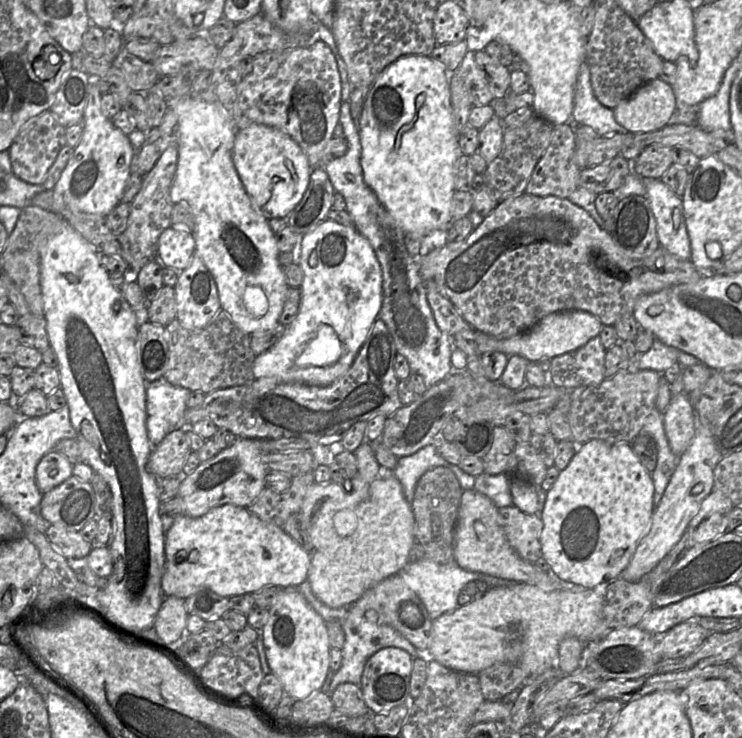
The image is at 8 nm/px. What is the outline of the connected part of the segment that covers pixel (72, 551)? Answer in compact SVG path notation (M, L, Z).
M49 524L45 535L50 543L68 559L85 558L94 547L94 543L83 539L79 532L55 524Z

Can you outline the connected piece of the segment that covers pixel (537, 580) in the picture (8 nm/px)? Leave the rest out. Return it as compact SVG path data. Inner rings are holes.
M475 489L463 491L454 530L454 559L459 567L504 581L526 583L547 592L568 590L577 585L559 579L552 571L541 571L520 558L506 539L504 530L499 524L498 511L499 509L484 494Z

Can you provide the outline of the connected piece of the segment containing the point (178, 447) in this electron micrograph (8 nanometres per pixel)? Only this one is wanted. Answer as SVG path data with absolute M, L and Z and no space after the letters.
M186 428L174 429L154 447L148 469L156 478L182 476L182 469L190 451Z

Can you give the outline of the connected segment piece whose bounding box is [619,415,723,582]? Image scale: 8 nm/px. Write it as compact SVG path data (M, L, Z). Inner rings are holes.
M696 415L696 430L694 438L687 450L678 458L676 469L670 478L658 507L654 510L652 515L649 532L640 539L636 552L632 556L628 566L622 571L619 578L628 582L640 581L645 575L650 573L679 542L683 534L687 531L691 520L698 513L703 500L713 491L714 470L722 457L723 456L718 450L711 432L697 420Z

